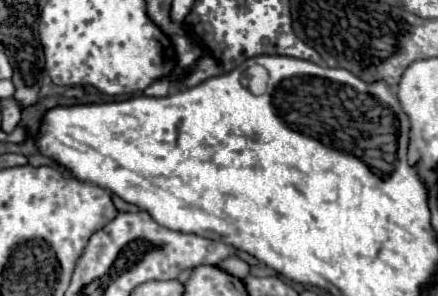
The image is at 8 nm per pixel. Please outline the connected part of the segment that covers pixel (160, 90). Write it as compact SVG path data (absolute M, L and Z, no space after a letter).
M167 78L156 80L144 90L144 94L153 97L164 97L168 94L170 81Z

